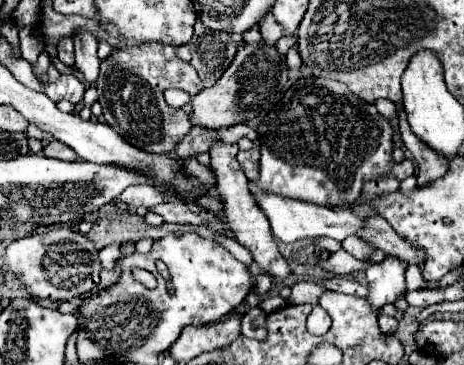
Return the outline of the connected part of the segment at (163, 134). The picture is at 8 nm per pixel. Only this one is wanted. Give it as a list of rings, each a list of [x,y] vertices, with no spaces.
[[[129,40],[127,44],[117,46],[109,58],[101,60],[97,92],[99,92],[99,104],[103,106],[105,122],[129,144],[141,150],[155,154],[173,152],[175,144],[179,144],[183,136],[191,130],[189,116],[179,108],[167,106],[163,98],[163,90],[167,88],[181,88],[191,96],[203,88],[195,68],[189,62],[177,58],[175,48],[169,44],[161,42],[141,44]]]

